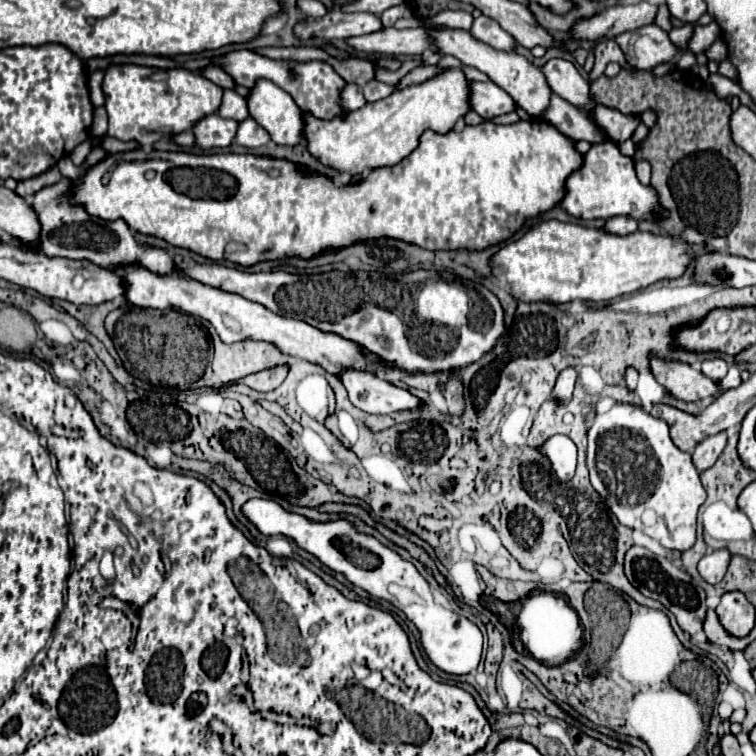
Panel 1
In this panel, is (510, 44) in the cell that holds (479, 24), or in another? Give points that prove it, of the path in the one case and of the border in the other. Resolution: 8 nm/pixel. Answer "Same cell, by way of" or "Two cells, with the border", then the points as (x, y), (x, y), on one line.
Same cell, by way of (492, 40)

